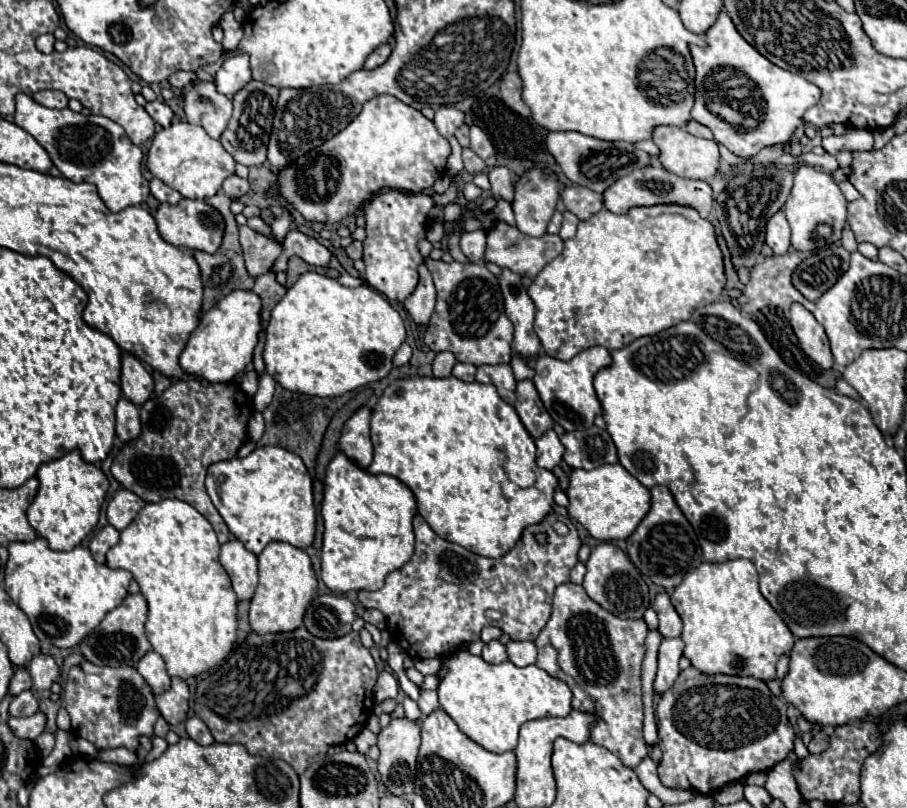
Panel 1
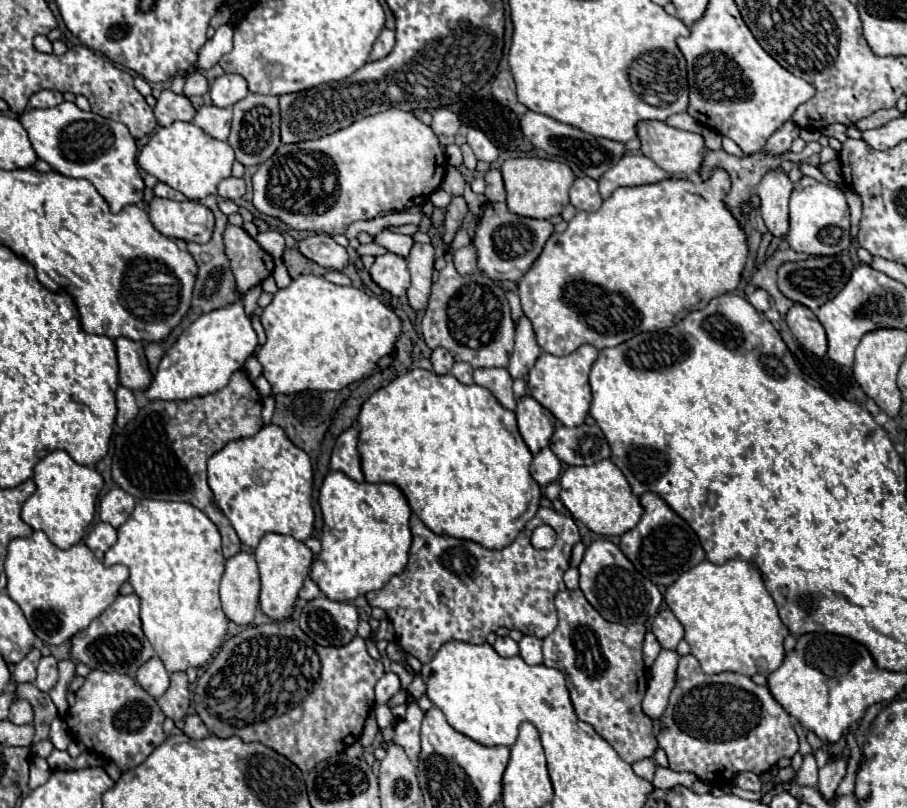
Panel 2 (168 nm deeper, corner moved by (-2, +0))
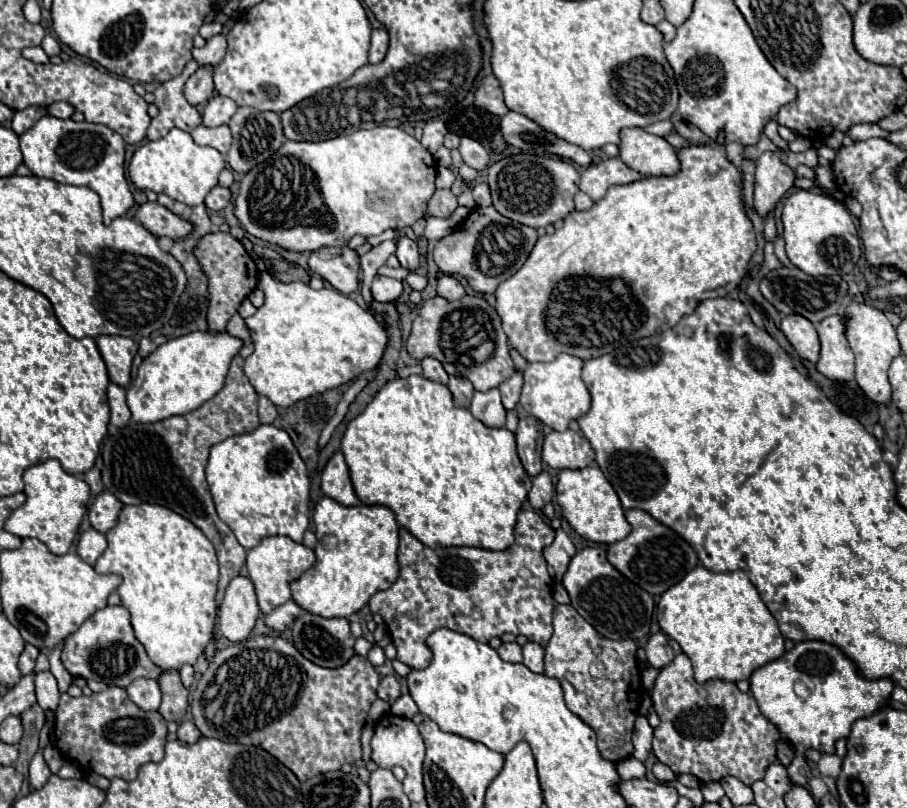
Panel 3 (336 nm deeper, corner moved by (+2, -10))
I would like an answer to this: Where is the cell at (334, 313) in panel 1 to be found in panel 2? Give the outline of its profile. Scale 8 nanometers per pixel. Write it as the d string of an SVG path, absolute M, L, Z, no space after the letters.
M301 274L291 280L287 288L279 288L273 294L271 304L263 308L261 324L265 328L267 342L259 348L257 360L263 366L263 376L273 388L273 396L303 390L341 390L347 384L369 376L377 362L393 350L401 332L401 320L377 296L353 286L337 286L313 274Z

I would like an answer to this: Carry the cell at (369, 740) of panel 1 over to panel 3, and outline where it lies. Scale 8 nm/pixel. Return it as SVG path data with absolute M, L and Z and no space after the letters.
M385 676L381 678L381 684L377 688L377 696L385 702L393 702L395 698L399 698L401 690L399 690L399 682L395 676Z

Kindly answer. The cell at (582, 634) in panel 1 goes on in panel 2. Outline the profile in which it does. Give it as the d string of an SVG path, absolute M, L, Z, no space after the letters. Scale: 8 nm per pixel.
M563 590L555 596L555 606L559 612L559 624L557 628L543 640L543 664L549 668L557 668L567 676L567 688L571 694L571 702L575 708L575 714L591 724L595 732L605 738L615 752L629 764L653 758L657 750L657 740L653 736L653 722L643 714L641 700L647 690L647 676L643 666L643 638L645 638L645 626L643 624L611 624L603 620L599 612L585 600L583 592L579 590Z

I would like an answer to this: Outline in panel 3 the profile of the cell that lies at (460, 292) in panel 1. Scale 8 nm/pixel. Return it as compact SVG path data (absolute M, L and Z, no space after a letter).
M471 294L455 302L447 302L441 296L425 300L413 322L407 352L415 360L423 360L425 356L437 358L447 374L469 378L475 390L497 388L515 372L497 310L485 298Z

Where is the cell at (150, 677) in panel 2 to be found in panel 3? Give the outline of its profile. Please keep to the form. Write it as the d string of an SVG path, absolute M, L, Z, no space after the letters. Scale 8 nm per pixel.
M137 678L129 684L127 694L141 710L157 710L161 704L159 682L153 678Z

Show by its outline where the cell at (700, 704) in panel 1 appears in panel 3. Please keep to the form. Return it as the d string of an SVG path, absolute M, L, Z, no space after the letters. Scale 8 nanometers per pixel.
M685 654L675 656L671 664L659 670L651 698L661 720L655 728L653 752L677 776L693 774L703 784L735 776L753 784L763 778L767 766L777 762L779 730L761 714L755 698L743 694L733 682L709 680L699 684Z

